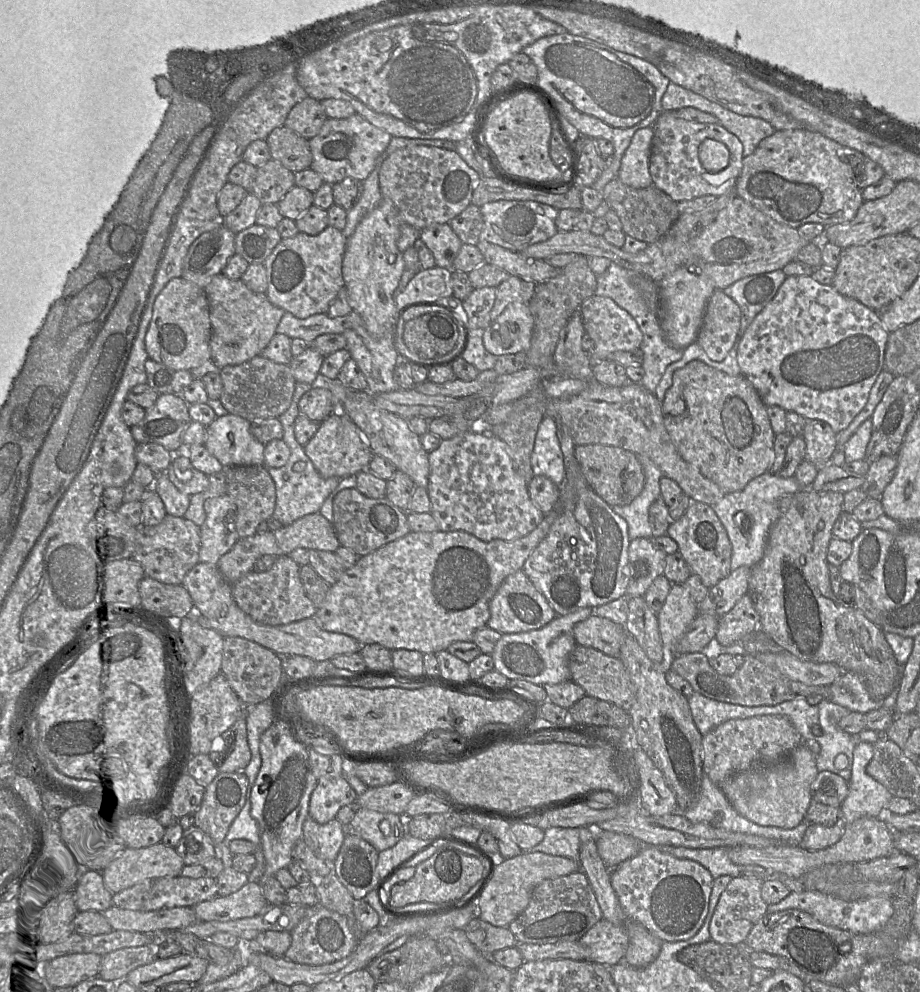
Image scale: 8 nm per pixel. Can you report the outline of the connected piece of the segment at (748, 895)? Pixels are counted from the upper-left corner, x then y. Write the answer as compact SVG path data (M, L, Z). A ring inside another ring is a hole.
M751 875L733 877L722 892L710 922L710 938L719 944L743 943L754 924L767 913L761 896L762 879Z

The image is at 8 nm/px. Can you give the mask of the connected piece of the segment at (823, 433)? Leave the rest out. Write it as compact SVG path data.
M808 419L801 435L805 442L804 460L820 467L830 461L836 450L837 434L827 423Z

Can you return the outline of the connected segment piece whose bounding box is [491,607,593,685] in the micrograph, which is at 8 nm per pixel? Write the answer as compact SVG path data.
M584 607L567 615L556 616L537 630L502 634L491 653L494 669L508 679L526 680L539 685L558 684L571 680L568 656L577 646L573 627L592 614L593 608Z

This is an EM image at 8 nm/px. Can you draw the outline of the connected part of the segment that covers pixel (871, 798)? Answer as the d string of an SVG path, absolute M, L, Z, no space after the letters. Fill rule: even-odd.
M857 741L853 751L851 778L848 781L849 792L839 807L841 810L841 825L847 825L861 817L881 818L887 811L887 806L894 798L890 792L867 773L867 766L873 758L873 745Z

